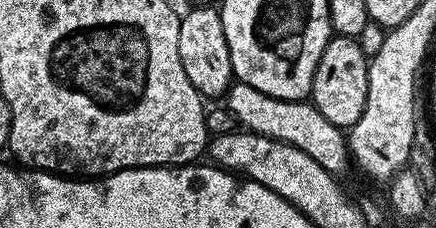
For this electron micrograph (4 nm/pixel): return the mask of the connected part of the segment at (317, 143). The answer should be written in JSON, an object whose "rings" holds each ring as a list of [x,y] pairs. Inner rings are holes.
{"rings":[[[235,81],[224,95],[224,106],[243,131],[294,145],[312,156],[330,174],[341,175],[341,170],[352,162],[350,144],[343,127],[332,124],[332,120],[327,120],[309,100],[289,102],[283,98],[273,98],[252,88],[247,82]]]}

